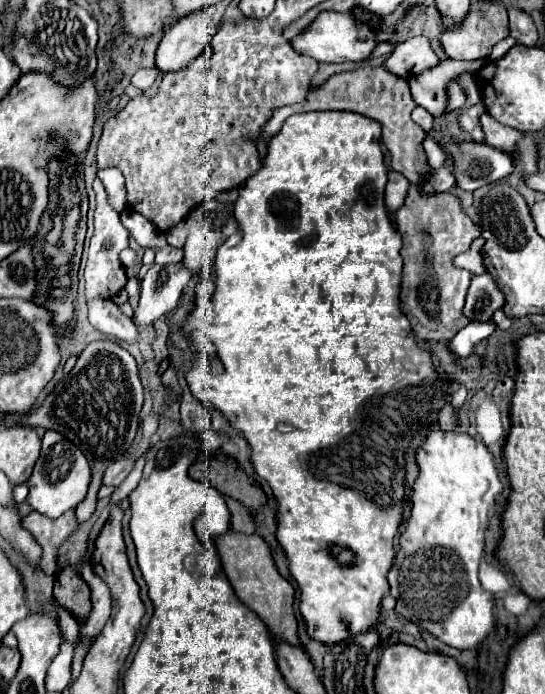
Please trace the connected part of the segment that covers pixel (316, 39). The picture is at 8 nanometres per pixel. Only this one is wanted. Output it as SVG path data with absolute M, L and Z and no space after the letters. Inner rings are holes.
M321 12L307 32L291 40L295 52L313 56L319 62L361 62L371 56L375 44L375 36L369 28L361 28L351 14L341 12Z

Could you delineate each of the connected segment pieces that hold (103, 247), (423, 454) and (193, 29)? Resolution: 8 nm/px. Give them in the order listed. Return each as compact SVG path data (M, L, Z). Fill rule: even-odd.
M99 178L95 180L93 188L97 194L97 208L95 208L95 232L91 238L89 260L87 260L87 268L85 268L85 298L87 300L91 300L95 296L111 298L111 296L119 294L119 290L125 288L125 284L127 284L127 274L119 260L119 252L129 246L129 230L121 224L119 212L109 204L107 192L101 188Z
M431 428L425 434L423 446L415 450L415 460L419 466L419 476L413 484L411 494L411 514L405 522L405 530L399 534L399 550L395 562L387 574L389 594L397 600L395 612L405 620L425 628L429 634L453 648L477 648L489 632L495 628L493 614L493 594L485 592L479 584L477 570L483 558L487 512L493 508L497 494L501 492L501 482L493 464L493 456L481 440L467 432L445 432L441 428Z
M205 10L191 12L165 30L167 32L157 48L157 68L161 72L173 72L195 60L215 34Z

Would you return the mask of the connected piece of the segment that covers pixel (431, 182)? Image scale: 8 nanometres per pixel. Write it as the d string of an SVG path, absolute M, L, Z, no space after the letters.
M447 166L433 170L425 182L423 182L423 192L447 192L449 188L455 186L455 176Z

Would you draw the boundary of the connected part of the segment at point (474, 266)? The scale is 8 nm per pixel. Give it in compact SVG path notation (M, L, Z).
M477 238L467 252L455 256L455 266L457 266L457 268L463 268L463 270L467 270L467 272L471 272L471 274L475 274L475 276L477 276L477 274L483 274L485 268L483 268L481 254L479 254L479 250L477 250L479 244L483 244L483 238Z

